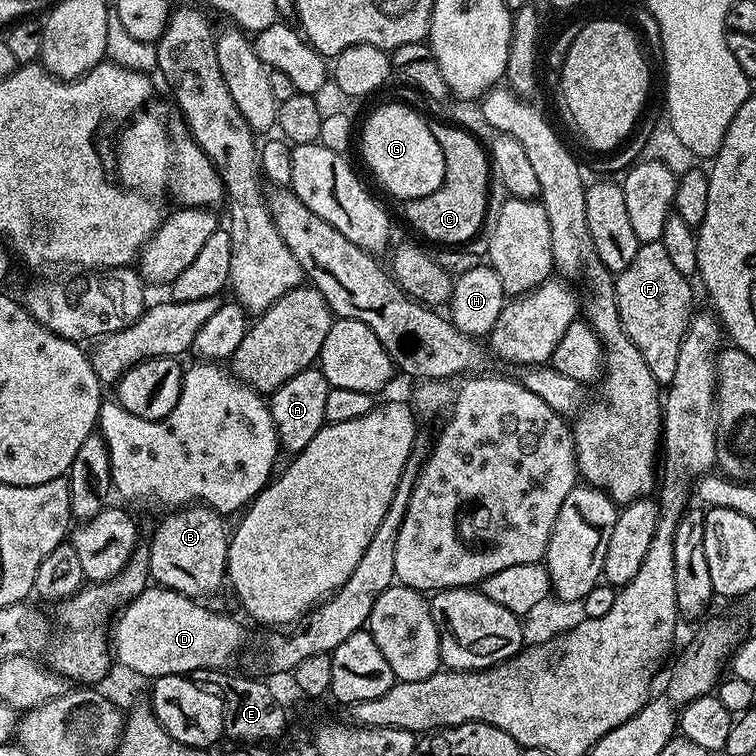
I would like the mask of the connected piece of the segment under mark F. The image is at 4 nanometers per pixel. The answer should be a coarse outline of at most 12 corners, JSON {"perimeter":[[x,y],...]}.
{"perimeter":[[655,240],[615,273],[618,318],[671,384],[694,315],[689,277]]}

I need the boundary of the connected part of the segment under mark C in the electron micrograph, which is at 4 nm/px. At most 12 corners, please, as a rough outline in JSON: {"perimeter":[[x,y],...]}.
{"perimeter":[[431,121],[444,181],[403,201],[436,246],[464,246],[488,212],[490,156],[464,128]]}

